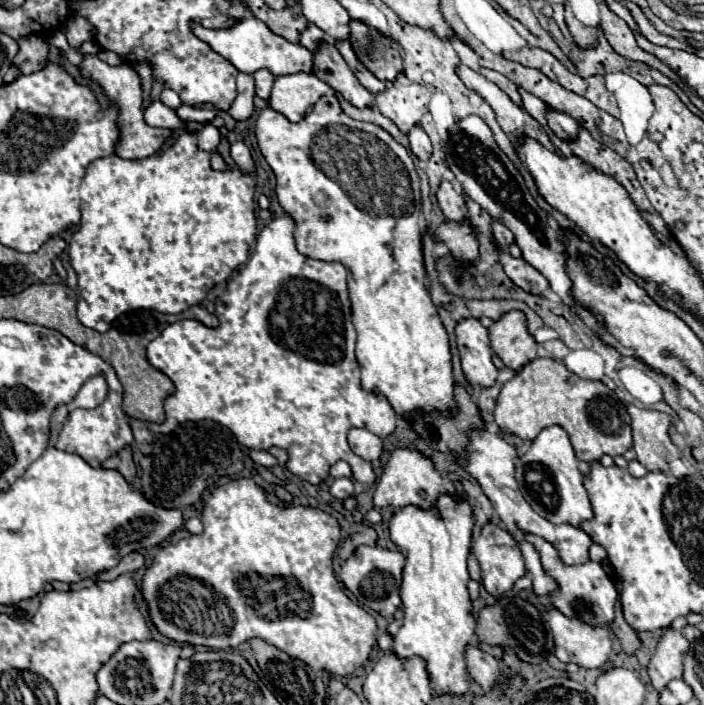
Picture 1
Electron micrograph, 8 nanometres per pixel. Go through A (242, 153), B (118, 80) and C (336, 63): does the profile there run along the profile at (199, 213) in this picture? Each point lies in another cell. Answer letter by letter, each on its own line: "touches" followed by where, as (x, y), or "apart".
A: touches (243, 172)
B: touches (135, 159)
C: apart

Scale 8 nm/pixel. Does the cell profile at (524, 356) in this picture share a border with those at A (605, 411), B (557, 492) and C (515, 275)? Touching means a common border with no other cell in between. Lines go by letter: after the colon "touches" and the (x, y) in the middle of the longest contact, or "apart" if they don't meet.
A: touches (528, 363)
B: apart
C: apart

